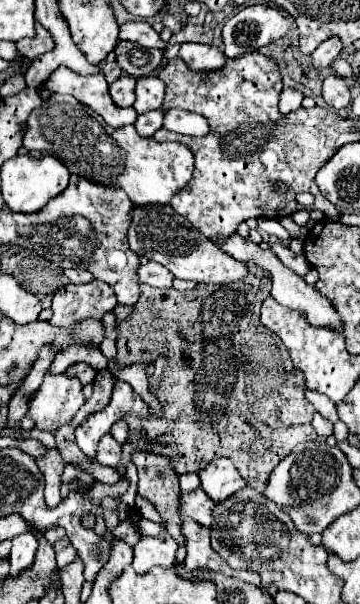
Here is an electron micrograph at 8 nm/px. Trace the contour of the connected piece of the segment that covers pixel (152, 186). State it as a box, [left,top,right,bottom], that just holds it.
[24,94,192,204]

